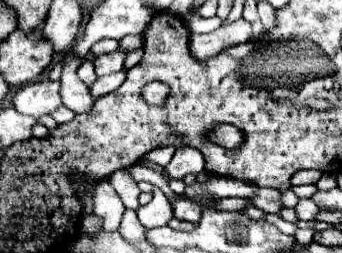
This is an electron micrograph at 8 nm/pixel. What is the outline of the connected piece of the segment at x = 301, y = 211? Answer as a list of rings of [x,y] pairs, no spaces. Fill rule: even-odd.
[[[300,200],[298,206],[296,206],[296,212],[298,212],[298,216],[302,220],[312,220],[316,216],[318,208],[316,208],[316,204],[312,200]]]

